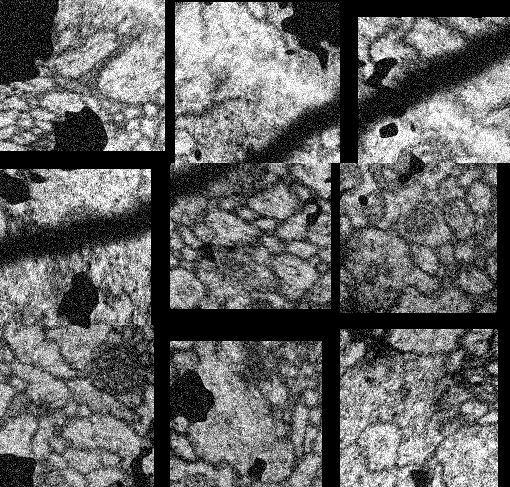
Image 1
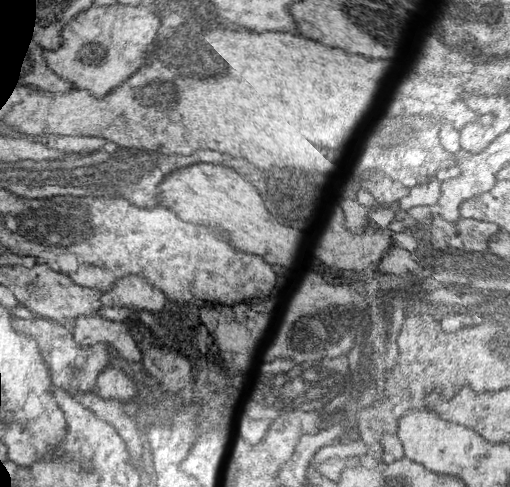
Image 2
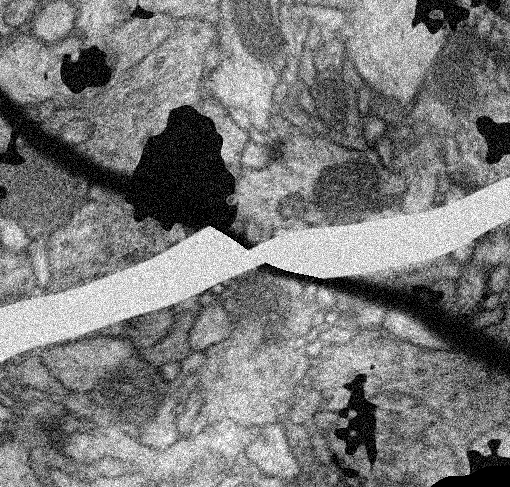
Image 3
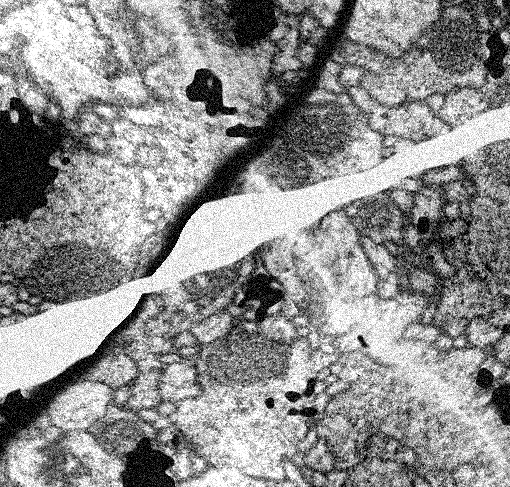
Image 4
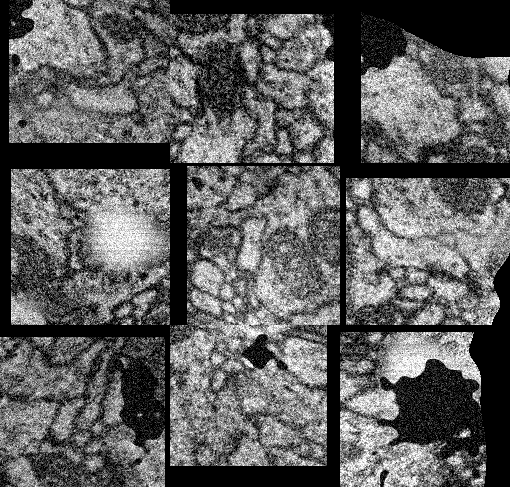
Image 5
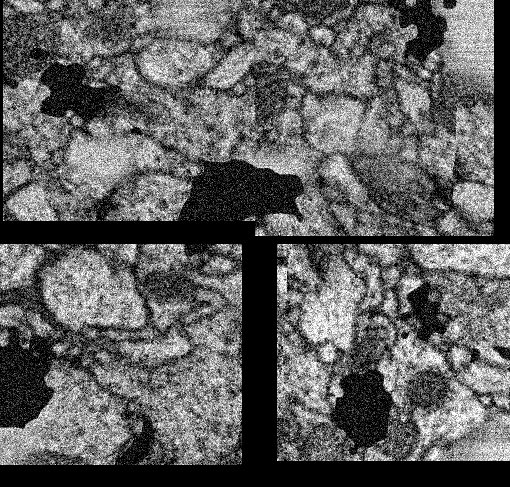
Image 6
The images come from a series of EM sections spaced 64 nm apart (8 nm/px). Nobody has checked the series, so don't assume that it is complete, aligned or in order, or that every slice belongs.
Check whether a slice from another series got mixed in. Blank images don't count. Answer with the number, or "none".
2

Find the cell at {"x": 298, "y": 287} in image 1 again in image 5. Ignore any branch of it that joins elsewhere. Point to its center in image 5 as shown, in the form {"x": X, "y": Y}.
{"x": 203, "y": 302}

